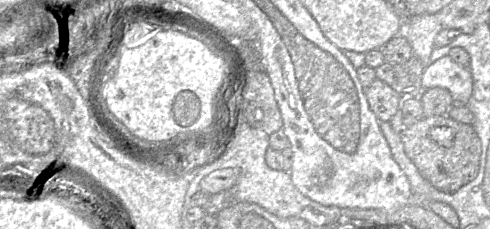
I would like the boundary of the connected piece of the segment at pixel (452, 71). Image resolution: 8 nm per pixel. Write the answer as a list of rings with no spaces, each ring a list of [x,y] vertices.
[[[447,55],[425,67],[421,86],[422,90],[444,88],[450,92],[454,104],[467,105],[473,91],[473,78],[469,69]]]

